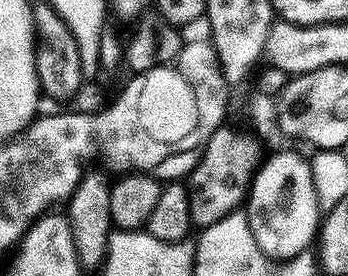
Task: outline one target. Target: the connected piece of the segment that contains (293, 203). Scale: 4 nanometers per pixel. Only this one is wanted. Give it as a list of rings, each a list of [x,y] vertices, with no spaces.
[[[274,154],[257,167],[248,191],[248,201],[245,203],[246,218],[252,228],[252,236],[256,236],[256,244],[264,253],[275,260],[294,258],[298,254],[305,254],[311,249],[310,241],[315,241],[320,230],[320,203],[317,200],[316,188],[313,186],[313,173],[310,163],[298,154]]]

